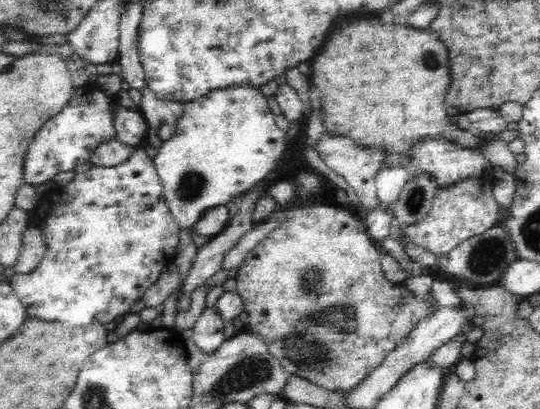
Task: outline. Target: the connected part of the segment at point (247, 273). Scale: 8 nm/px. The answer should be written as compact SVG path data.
M333 202L310 204L305 207L295 208L295 210L297 212L289 220L283 222L261 244L257 244L253 250L246 254L244 261L237 268L235 292L239 293L244 310L249 313L249 318L245 324L246 329L255 333L256 336L263 337L263 340L267 343L268 351L277 360L280 360L282 367L288 373L307 378L309 382L322 386L325 390L340 390L345 393L347 390L351 390L353 386L356 386L369 371L375 370L375 366L379 366L383 362L384 356L389 354L401 340L407 338L409 332L417 326L420 320L429 316L430 304L417 301L415 294L411 292L411 289L407 289L403 282L398 283L385 277L381 266L382 254L375 248L376 243L369 237L363 220L353 216L351 212L347 212L341 207L333 208Z

